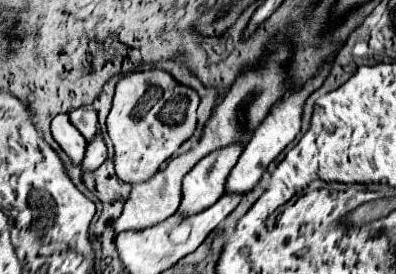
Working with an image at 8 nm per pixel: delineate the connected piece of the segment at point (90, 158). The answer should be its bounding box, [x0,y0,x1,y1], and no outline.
[81,135,107,173]

